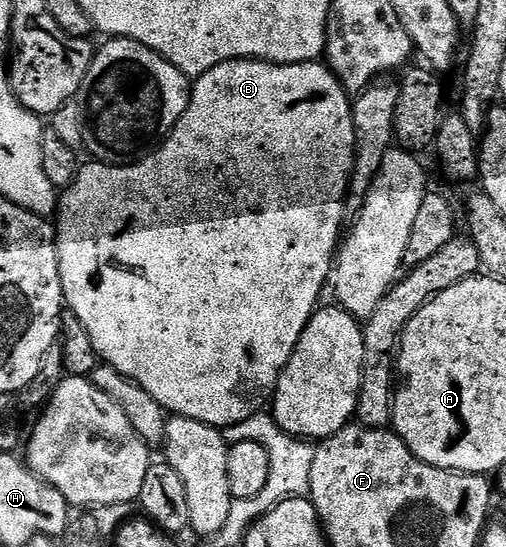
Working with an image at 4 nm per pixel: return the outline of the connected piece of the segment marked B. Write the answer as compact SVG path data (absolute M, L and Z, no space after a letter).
M235 57L235 58L233 58L233 59L228 59L228 60L226 60L226 62L224 62L224 63L218 63L218 64L217 64L217 65L215 65L215 67L213 67L213 68L212 68L212 69L208 69L208 70L207 70L207 71L205 71L205 72L204 72L204 73L203 73L203 75L200 75L200 76L197 76L197 78L195 78L195 79L194 79L194 80L193 80L193 83L192 83L192 90L191 90L191 91L190 91L190 92L189 92L189 95L188 95L188 98L187 98L187 100L186 100L186 102L185 102L185 104L184 104L184 106L183 106L183 107L182 107L182 108L181 108L181 111L182 111L182 110L183 110L183 111L182 111L182 116L180 116L180 115L181 115L181 111L180 111L180 114L179 114L179 115L178 115L178 116L177 116L177 118L175 118L175 119L174 119L174 120L173 120L173 122L174 122L174 121L175 121L175 123L174 123L174 128L172 128L172 129L171 129L171 131L170 131L170 132L168 132L168 131L169 131L169 130L167 130L167 131L166 131L166 132L165 132L165 135L166 135L166 134L167 134L167 135L166 135L166 140L164 140L164 141L163 141L163 143L162 143L162 144L160 144L160 145L159 145L159 147L158 147L158 148L156 148L156 149L155 149L155 151L154 151L154 152L152 152L152 153L151 153L151 155L146 155L146 156L144 156L144 157L143 157L143 159L138 159L138 160L136 160L136 161L135 161L135 163L90 163L90 164L88 164L88 165L87 165L87 167L86 167L86 164L85 164L85 165L82 165L82 166L79 166L79 168L78 168L78 170L77 170L77 172L76 172L76 174L75 174L75 176L74 176L74 178L73 178L73 179L71 179L71 181L70 181L70 185L69 185L69 187L67 187L67 188L65 188L65 190L63 190L63 191L62 191L62 192L61 192L61 195L60 195L60 202L59 202L59 203L58 203L58 204L57 204L57 207L56 207L56 238L57 238L57 241L58 241L58 264L59 264L59 265L60 265L60 281L61 281L61 282L62 282L62 294L63 294L63 296L64 296L64 303L65 303L65 306L66 306L66 307L67 307L67 308L69 308L69 310L72 310L72 311L74 311L74 312L75 312L75 313L76 313L76 317L80 317L80 321L81 321L81 322L82 322L82 324L83 324L83 325L84 325L84 329L85 329L85 330L86 330L86 331L87 331L87 333L88 333L88 334L89 334L89 335L90 335L90 340L91 340L91 341L92 341L92 345L93 345L93 346L94 346L94 350L95 350L95 352L97 352L97 354L98 354L98 355L99 355L99 356L101 356L101 358L102 358L102 355L103 355L103 357L104 357L104 358L106 358L106 359L107 359L107 361L108 361L108 362L110 362L110 363L111 363L111 365L112 365L112 366L114 366L114 367L115 367L115 369L116 369L116 370L118 370L118 371L120 371L120 372L121 372L121 373L122 373L122 374L124 374L124 375L128 375L128 376L129 376L129 377L130 377L130 378L132 378L132 379L136 379L136 380L132 380L132 381L135 381L135 382L136 382L136 383L137 383L137 384L138 384L138 385L139 385L139 386L141 386L141 387L143 387L143 388L144 388L144 389L145 389L145 390L146 390L146 391L147 391L147 392L148 392L148 393L150 393L150 394L151 394L151 395L152 395L152 397L154 397L154 398L155 398L155 399L156 399L156 401L158 401L158 402L159 402L159 404L160 404L160 405L161 405L161 406L162 406L162 408L165 408L165 410L166 410L166 411L167 411L167 412L170 412L170 413L173 413L173 414L174 414L174 415L187 415L187 416L189 416L189 417L190 417L190 418L196 418L196 419L198 419L198 420L200 420L200 422L206 422L206 423L210 423L210 424L211 424L211 426L213 426L213 427L217 427L217 428L219 428L219 429L223 429L223 428L225 428L225 427L228 427L228 426L232 426L232 425L234 425L234 424L236 424L236 423L238 423L238 422L244 422L244 420L246 420L246 419L252 419L252 418L254 418L254 415L255 415L255 414L257 414L257 413L258 413L258 412L261 412L261 411L262 411L262 410L263 410L263 408L265 408L265 407L266 407L266 406L267 406L267 403L268 403L268 400L269 400L269 399L270 399L270 398L271 398L271 396L273 396L273 393L274 393L274 391L275 391L275 389L277 389L277 388L278 388L278 378L279 378L279 377L280 377L280 376L281 376L281 375L282 375L282 371L283 371L283 369L284 369L284 368L286 368L286 366L287 366L287 365L288 365L288 361L289 361L289 360L290 360L290 358L291 358L291 357L292 357L292 353L293 353L293 352L294 352L294 350L295 350L295 349L296 349L296 345L297 345L297 344L298 344L298 342L299 342L299 341L300 341L300 337L301 337L301 336L302 336L302 334L303 334L303 333L304 333L304 329L305 329L305 328L306 328L306 326L307 326L307 325L308 325L308 321L309 321L309 320L310 320L310 318L311 318L311 317L313 317L313 315L314 315L314 313L315 313L315 310L316 310L316 308L317 308L317 307L318 307L318 306L319 306L319 303L320 303L320 300L318 300L318 298L320 298L320 297L321 297L321 295L322 295L322 290L324 290L324 289L325 289L325 287L326 287L326 290L327 290L327 287L328 287L328 280L329 280L329 279L330 279L330 278L331 278L331 275L332 275L332 272L333 272L333 270L334 270L334 264L335 264L335 262L336 262L336 252L337 252L337 251L338 251L338 250L339 250L339 247L340 247L340 240L341 240L341 239L342 239L342 238L343 238L343 235L344 235L344 227L343 227L343 231L342 231L342 222L344 222L344 221L345 221L345 219L346 219L346 199L347 199L347 200L348 200L348 192L349 192L349 189L350 189L350 175L351 175L351 174L352 174L352 173L353 173L353 167L354 167L354 158L355 158L355 151L356 151L356 150L357 150L357 148L358 148L358 143L357 143L357 133L356 133L356 129L355 129L355 128L354 128L354 125L353 125L353 109L352 109L352 99L351 99L351 96L350 96L350 97L348 97L348 96L346 96L346 94L348 94L348 91L347 91L347 88L346 88L346 87L345 87L345 86L344 86L344 84L343 84L343 82L342 82L342 80L341 80L341 79L339 79L339 78L338 78L338 76L337 76L337 74L335 74L335 72L334 72L334 71L333 71L333 70L331 70L331 68L330 68L330 67L329 67L329 66L327 66L327 64L326 64L326 63L325 63L325 62L322 62L322 61L311 61L311 62L308 62L308 63L271 63L271 62L270 62L270 60L269 60L269 59L255 59L255 58L253 58L253 57Z

